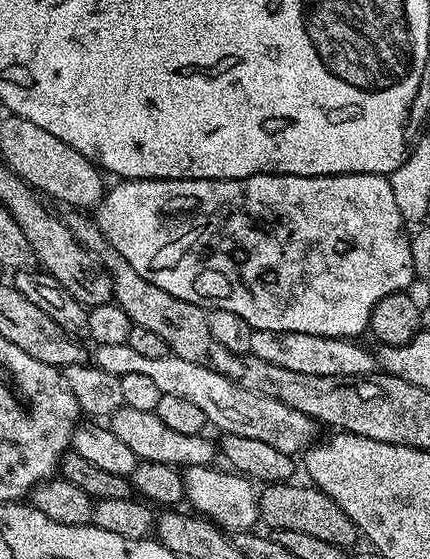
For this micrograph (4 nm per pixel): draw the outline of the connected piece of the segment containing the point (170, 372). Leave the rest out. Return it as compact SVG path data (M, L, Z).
M129 343L103 345L97 347L94 352L91 359L99 369L119 376L127 373L143 373L161 390L162 395L183 397L193 402L198 409L203 409L206 420L212 426L214 423L219 429L218 432L251 437L255 441L267 441L267 445L275 445L275 449L292 456L308 448L318 438L317 420L299 413L299 409L291 409L291 405L283 405L283 401L275 397L263 397L259 393L251 393L235 385L227 377L203 365L195 365L195 361L183 361L183 357L171 354L167 357L142 357L135 349L131 349Z

